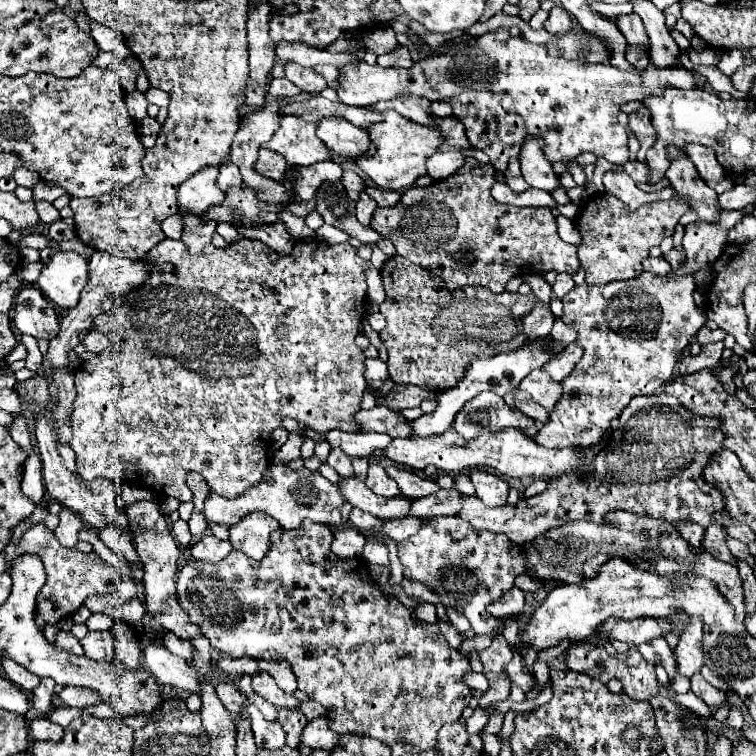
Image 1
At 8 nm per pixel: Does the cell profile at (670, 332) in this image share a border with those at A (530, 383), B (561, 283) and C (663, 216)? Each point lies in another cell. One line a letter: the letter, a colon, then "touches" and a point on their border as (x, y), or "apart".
A: touches (559, 399)
B: touches (568, 292)
C: touches (613, 281)

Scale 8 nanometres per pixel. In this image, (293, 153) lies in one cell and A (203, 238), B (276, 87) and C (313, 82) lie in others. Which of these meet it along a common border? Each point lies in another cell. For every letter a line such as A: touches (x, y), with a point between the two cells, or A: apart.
A: apart
B: apart
C: apart

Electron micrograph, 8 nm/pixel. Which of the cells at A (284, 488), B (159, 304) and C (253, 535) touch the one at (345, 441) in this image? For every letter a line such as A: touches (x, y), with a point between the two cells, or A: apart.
A: apart
B: touches (343, 430)
C: apart

